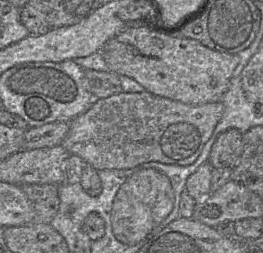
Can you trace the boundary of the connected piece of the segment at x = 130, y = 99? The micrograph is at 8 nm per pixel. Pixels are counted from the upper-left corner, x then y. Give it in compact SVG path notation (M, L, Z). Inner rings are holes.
M146 90L139 93L123 92L95 100L85 113L70 122L69 131L60 145L71 155L82 158L87 165L97 171L127 169L152 161L188 166L198 158L222 118L223 112L224 106L221 101L189 105L151 94Z

